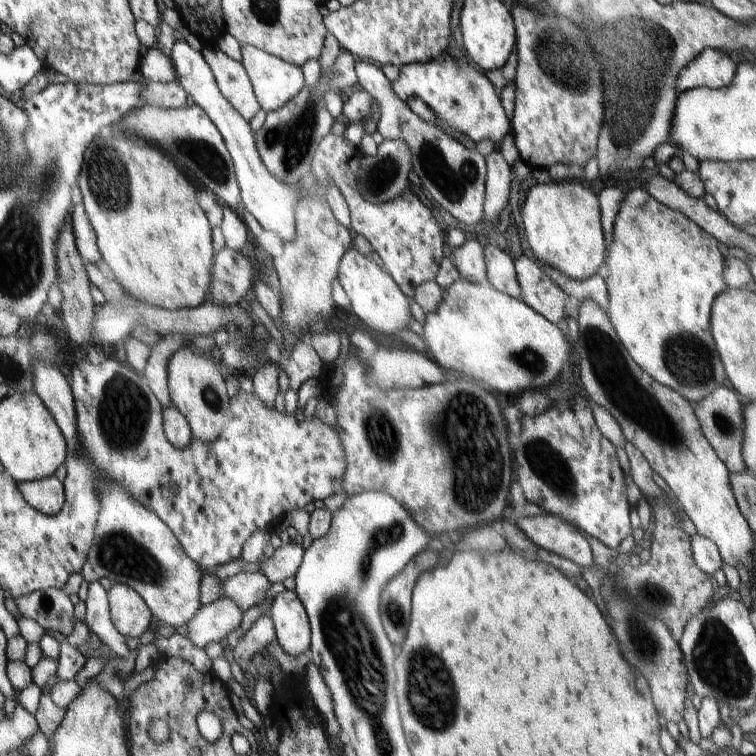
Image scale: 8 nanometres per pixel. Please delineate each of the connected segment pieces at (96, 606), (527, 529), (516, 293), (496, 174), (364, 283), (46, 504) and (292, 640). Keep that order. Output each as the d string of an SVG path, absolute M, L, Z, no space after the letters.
M99 581L89 583L85 608L82 620L100 638L100 642L106 644L120 658L130 656L131 650L126 644L126 637L112 626L107 591Z
M546 513L518 518L515 523L536 546L565 557L581 569L594 566L594 556L586 538L559 516Z
M484 245L482 250L489 285L502 294L518 299L522 292L516 280L515 260L510 258L506 250L500 250L493 245Z
M495 149L485 157L487 176L485 180L484 218L481 224L496 224L500 212L509 202L510 182L512 180L509 165L500 149Z
M354 246L346 251L346 254L344 254L340 261L338 267L338 280L348 295L354 314L356 314L364 324L374 330L374 332L386 336L392 335L397 340L397 338L399 338L399 332L416 328L416 323L411 320L412 314L410 312L410 304L408 304L407 296L398 288L398 285L394 282L390 273L378 266L371 257L362 256Z
M56 475L42 480L16 482L22 498L38 512L48 516L57 515L65 501L63 482Z
M285 589L273 598L270 618L276 633L275 639L284 652L295 657L310 650L309 618L294 591Z

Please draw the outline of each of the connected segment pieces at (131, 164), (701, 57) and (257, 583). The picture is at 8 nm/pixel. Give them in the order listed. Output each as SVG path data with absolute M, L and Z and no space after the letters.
M119 128L115 130L116 133L114 136L102 137L98 135L94 138L94 142L92 142L84 152L84 162L82 162L82 168L80 168L80 174L78 174L79 186L83 196L83 205L88 220L94 229L94 234L96 234L98 250L104 262L108 265L108 268L112 270L112 274L116 276L115 280L124 288L124 292L126 292L130 298L134 298L134 300L142 304L152 305L170 311L196 308L205 303L206 292L211 288L211 282L213 281L212 271L215 253L217 251L213 243L211 224L200 205L202 190L192 185L191 181L178 170L176 164L174 164L166 154L154 148L154 146L150 146L150 144L134 142L134 140L128 136L123 135Z
M705 48L688 66L684 66L676 80L676 90L686 92L692 88L720 89L732 84L736 62L720 50Z
M259 571L240 572L223 582L224 597L232 598L244 612L261 604L272 586L270 580Z

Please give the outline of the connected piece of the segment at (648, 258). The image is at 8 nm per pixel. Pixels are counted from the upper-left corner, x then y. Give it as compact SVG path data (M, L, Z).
M633 189L630 192L626 192L624 200L620 202L620 210L618 210L618 216L614 220L614 226L612 230L612 242L608 246L608 254L605 258L604 279L608 286L608 318L612 322L612 326L616 331L618 339L624 346L628 354L633 358L633 361L642 368L644 372L647 372L656 382L667 386L672 390L680 393L686 400L691 403L700 402L705 396L708 396L713 390L716 390L724 378L726 378L724 372L724 366L722 366L722 360L718 356L718 350L716 350L716 344L714 344L714 338L712 338L712 329L710 328L710 310L712 310L712 302L714 298L720 294L723 290L726 290L727 284L724 282L724 261L725 258L718 249L718 240L711 234L708 234L706 230L702 230L698 224L692 222L690 218L684 216L682 212L678 210L672 210L669 206L654 200L650 196L649 192L644 192L642 189Z

